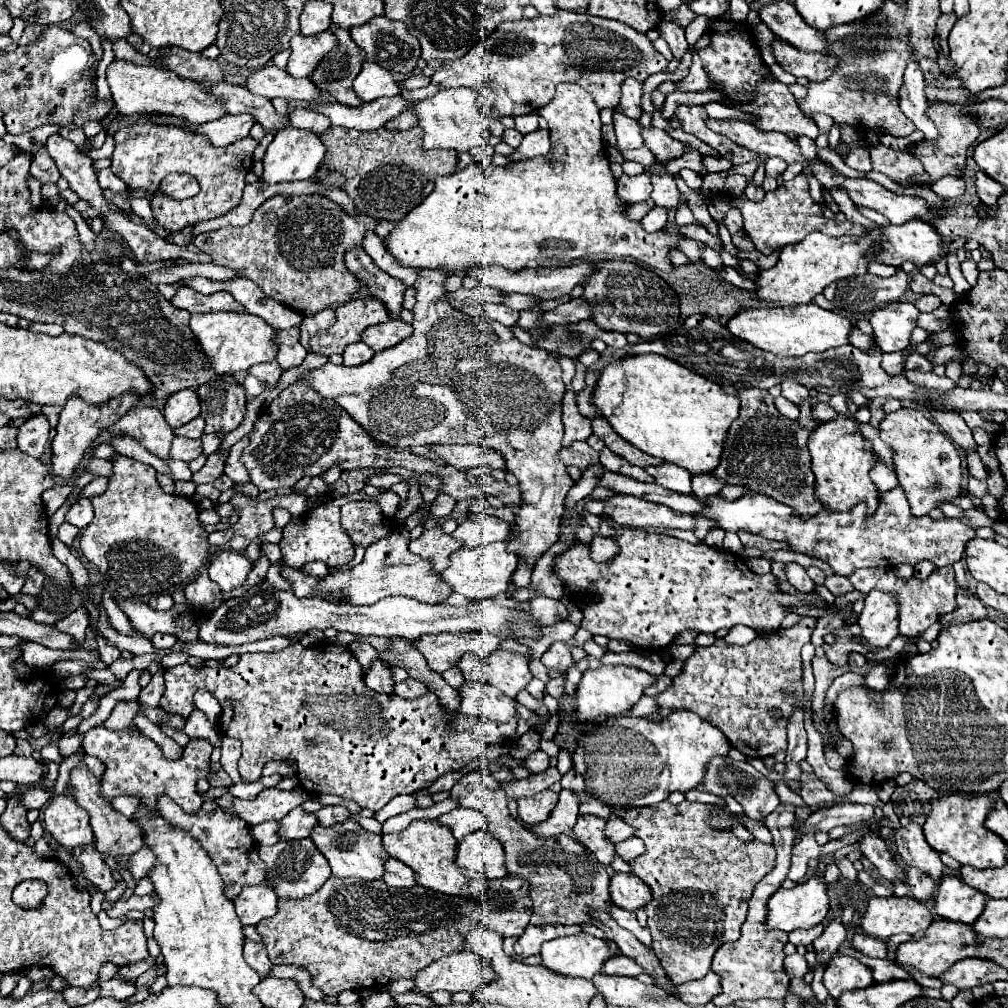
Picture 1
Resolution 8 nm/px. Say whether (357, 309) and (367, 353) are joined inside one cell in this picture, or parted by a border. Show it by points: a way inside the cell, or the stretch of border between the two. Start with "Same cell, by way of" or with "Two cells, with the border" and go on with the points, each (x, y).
Two cells, with the border (342, 354), (345, 350), (345, 347), (348, 347), (351, 343), (356, 343), (362, 340)

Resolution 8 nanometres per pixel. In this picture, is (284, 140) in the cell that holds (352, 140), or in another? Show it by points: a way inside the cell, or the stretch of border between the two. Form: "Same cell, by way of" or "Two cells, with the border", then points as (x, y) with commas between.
Two cells, with the border (320, 135), (321, 141), (323, 142), (323, 145), (326, 147), (326, 153), (323, 159), (323, 163)

